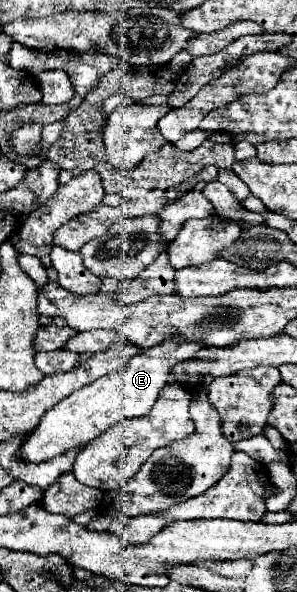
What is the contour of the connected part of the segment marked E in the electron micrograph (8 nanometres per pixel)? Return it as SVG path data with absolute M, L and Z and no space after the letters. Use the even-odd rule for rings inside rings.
M168 340L166 344L140 350L140 354L132 356L130 362L118 372L110 372L110 376L102 376L102 380L94 380L94 384L80 388L78 392L70 394L68 398L60 400L54 408L50 408L40 420L38 428L22 444L22 450L18 454L30 462L44 462L58 454L64 454L70 448L92 442L104 430L108 430L110 426L122 420L146 416L154 406L162 388L170 382L170 370L174 368L174 364L188 360L190 356L194 356L194 352L198 352L198 348L206 348L206 346L182 344L182 340Z

